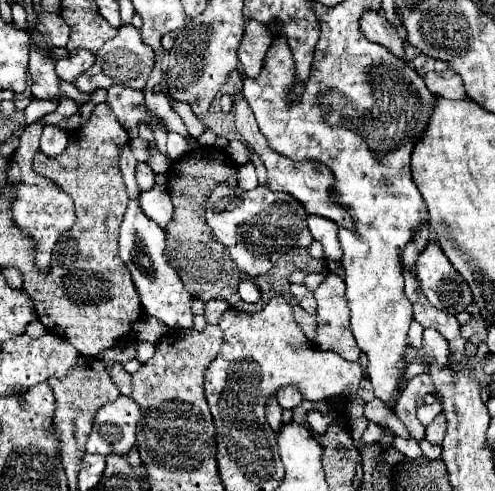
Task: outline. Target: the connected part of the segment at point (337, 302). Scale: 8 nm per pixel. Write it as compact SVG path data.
M328 273L326 279L314 291L314 297L318 303L316 345L324 351L334 351L348 361L356 361L360 355L360 349L348 327L350 311L344 299L342 275Z

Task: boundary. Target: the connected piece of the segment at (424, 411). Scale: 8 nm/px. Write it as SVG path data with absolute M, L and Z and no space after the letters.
M418 407L418 421L426 427L438 413L442 413L442 407Z

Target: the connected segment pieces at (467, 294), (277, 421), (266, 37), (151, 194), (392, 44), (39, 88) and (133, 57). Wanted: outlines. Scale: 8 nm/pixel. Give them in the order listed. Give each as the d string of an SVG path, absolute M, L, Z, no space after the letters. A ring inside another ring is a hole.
M430 239L426 249L420 253L416 271L424 295L436 309L458 315L474 303L468 283L464 283L464 277L452 267L452 263L448 263L448 257L440 251L436 239Z
M276 397L268 399L268 405L266 405L266 419L268 419L268 425L274 429L274 433L280 431L280 427L282 427L282 409L280 409Z
M245 19L248 22L248 31L242 37L242 43L238 47L240 63L248 71L248 77L256 77L262 69L264 55L272 43L272 35L266 25L258 23L256 19Z
M154 185L150 191L142 191L140 205L142 211L160 227L166 227L172 221L172 201L162 185Z
M364 11L362 19L360 19L360 29L368 41L380 43L380 45L388 47L396 57L404 59L402 39L400 39L396 27L392 23L388 23L388 19L384 17L382 11Z
M32 47L30 51L30 77L32 77L32 95L34 99L46 99L60 103L60 77L54 73L54 59Z
M122 25L122 27L118 27L118 35L114 39L110 39L100 49L100 53L96 55L94 67L84 71L82 75L78 75L76 87L84 93L92 93L96 89L108 89L112 85L122 85L122 87L130 87L130 89L144 89L152 69L154 69L154 49L142 41L140 31L136 27Z

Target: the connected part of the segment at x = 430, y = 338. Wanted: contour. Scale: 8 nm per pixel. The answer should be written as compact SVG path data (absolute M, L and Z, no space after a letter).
M424 329L422 351L426 355L426 365L428 367L430 365L444 367L444 363L448 363L448 343L444 343L444 335L440 335L440 331Z

